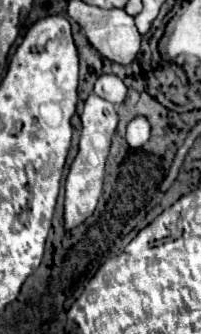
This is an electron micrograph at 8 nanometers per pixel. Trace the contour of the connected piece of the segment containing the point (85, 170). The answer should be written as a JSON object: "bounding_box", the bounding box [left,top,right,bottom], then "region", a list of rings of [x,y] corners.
{"bounding_box":[63,93,117,231],"region":[[[91,93],[85,99],[85,107],[81,113],[81,139],[79,139],[79,153],[73,159],[71,167],[69,167],[69,175],[65,179],[65,211],[63,211],[63,219],[65,231],[75,229],[77,225],[81,225],[87,217],[93,215],[101,189],[103,189],[103,173],[105,173],[105,159],[109,155],[109,145],[111,145],[111,137],[117,129],[117,111],[115,105],[101,99],[99,95]]]}

